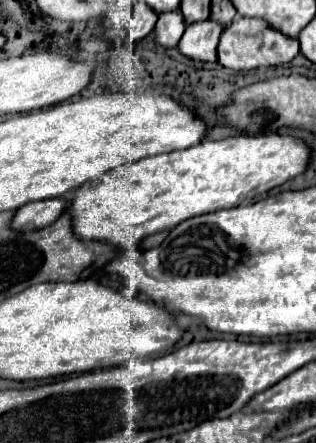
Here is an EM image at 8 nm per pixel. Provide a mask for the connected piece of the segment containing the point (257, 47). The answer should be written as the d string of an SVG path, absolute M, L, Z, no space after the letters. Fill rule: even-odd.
M236 16L232 26L228 26L220 38L218 46L218 62L224 68L236 70L236 72L246 72L254 68L264 68L264 66L280 66L290 62L296 54L300 52L298 40L284 38L284 34L272 30L266 26L264 20L254 20L254 18L240 18Z

